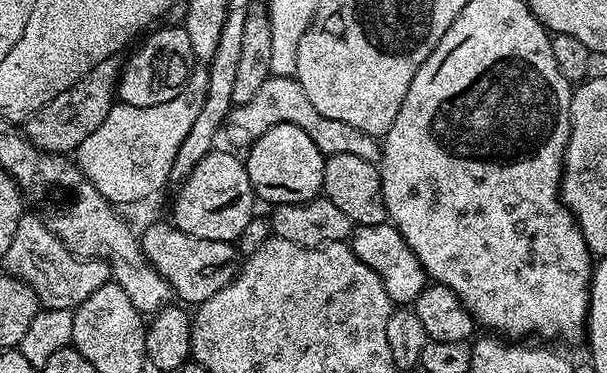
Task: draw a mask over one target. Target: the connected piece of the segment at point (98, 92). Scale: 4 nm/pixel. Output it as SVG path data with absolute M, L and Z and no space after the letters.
M117 56L95 64L95 68L91 68L78 82L71 84L71 88L59 92L59 96L55 96L47 104L43 104L43 108L39 108L24 120L25 137L29 138L31 144L35 144L40 150L46 150L52 154L68 155L70 152L76 151L77 146L83 144L83 140L87 140L87 136L91 136L91 132L95 132L95 128L99 128L99 124L103 124L103 120L107 118L107 112L111 112L111 108L115 104L117 83L122 69L122 59Z

